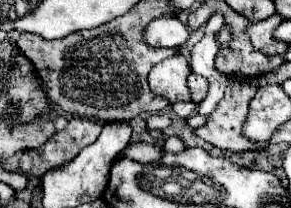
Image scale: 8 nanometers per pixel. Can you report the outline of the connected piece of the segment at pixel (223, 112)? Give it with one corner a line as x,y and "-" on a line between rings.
236,76
228,78
228,88
216,110
210,114
208,124
196,130
196,136
208,140
216,148
232,152
255,151
264,142
254,142
244,138
242,128
248,118
248,108
252,100
252,88
240,82

